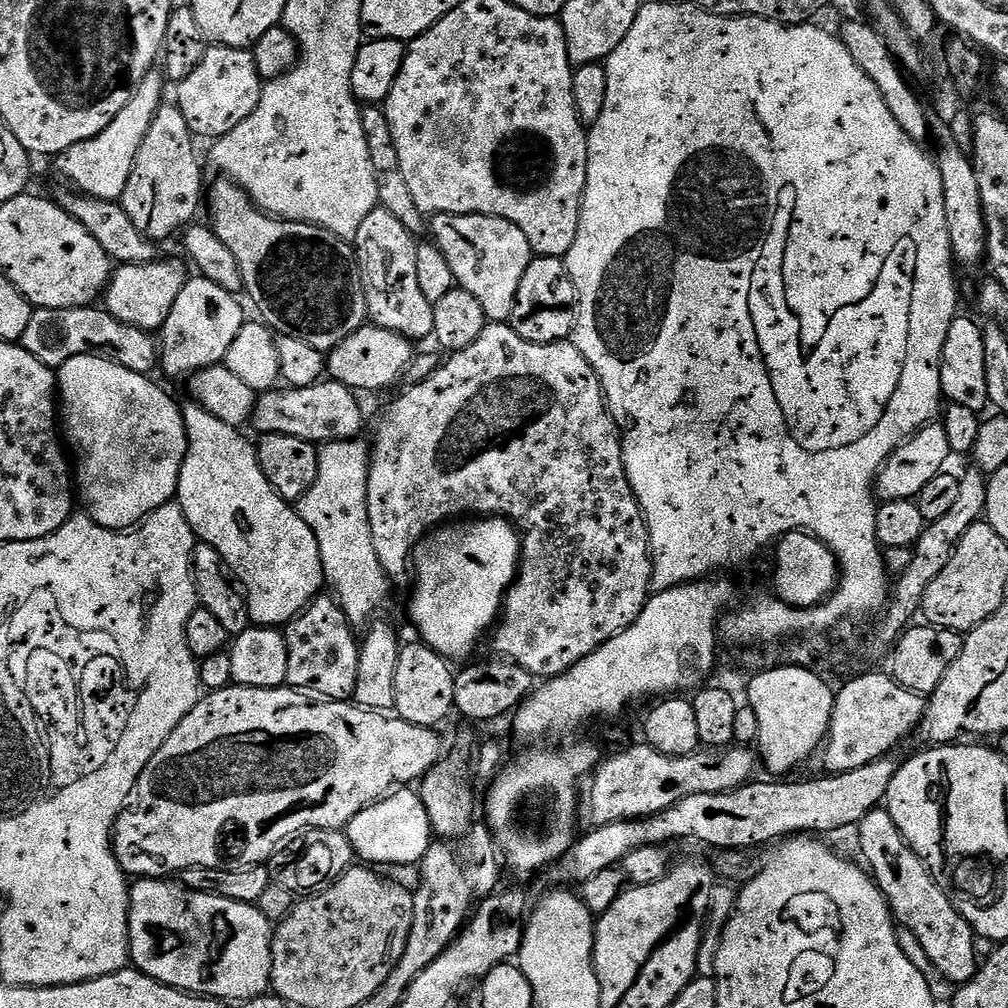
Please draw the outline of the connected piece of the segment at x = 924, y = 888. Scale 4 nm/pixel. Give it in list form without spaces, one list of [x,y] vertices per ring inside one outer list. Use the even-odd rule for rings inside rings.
[[[881,806],[868,812],[866,818],[860,820],[858,831],[860,852],[865,860],[863,863],[887,898],[888,908],[892,911],[893,917],[918,936],[918,941],[922,942],[930,962],[945,979],[959,986],[974,978],[978,967],[976,933],[972,931],[966,918],[962,918],[951,895],[941,887],[937,877],[925,866],[924,860],[918,858],[918,854],[912,852],[906,838],[902,838],[898,826],[894,826],[894,818],[890,818],[887,807]]]

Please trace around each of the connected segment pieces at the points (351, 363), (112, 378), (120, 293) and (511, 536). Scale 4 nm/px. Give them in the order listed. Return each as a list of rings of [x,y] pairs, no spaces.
[[[365,326],[359,328],[346,342],[338,345],[334,351],[327,353],[326,372],[331,379],[337,380],[357,393],[380,392],[391,384],[396,384],[412,367],[414,359],[413,341],[405,336],[394,334],[385,328]]]
[[[75,356],[70,358],[58,370],[58,416],[62,421],[62,436],[66,441],[67,451],[74,461],[74,488],[78,493],[78,500],[84,503],[83,511],[98,526],[108,528],[111,532],[131,530],[139,525],[154,510],[173,503],[176,496],[176,487],[180,484],[180,471],[186,458],[188,449],[188,435],[184,425],[184,413],[181,405],[176,405],[152,378],[138,374],[134,370],[126,370],[121,364],[106,360],[102,356]]]
[[[176,260],[166,261],[164,268],[158,265],[156,262],[119,265],[113,271],[112,279],[102,296],[106,311],[123,324],[140,328],[144,332],[155,333],[163,329],[166,318],[170,318],[170,310],[174,310],[174,301],[182,294],[182,286],[190,279],[190,272]]]
[[[485,515],[463,522],[448,522],[428,533],[416,546],[414,553],[414,584],[412,620],[421,632],[423,643],[445,658],[468,656],[472,647],[484,636],[484,631],[497,623],[504,607],[508,588],[516,580],[520,566],[522,537],[507,519]]]

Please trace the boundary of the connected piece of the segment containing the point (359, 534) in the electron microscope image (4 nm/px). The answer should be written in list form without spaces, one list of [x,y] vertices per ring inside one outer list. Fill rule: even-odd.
[[[360,438],[335,440],[323,445],[319,449],[318,478],[314,478],[314,486],[310,486],[303,498],[294,504],[302,522],[306,522],[306,526],[314,530],[314,538],[318,538],[327,591],[354,626],[367,625],[377,615],[375,612],[387,602],[390,589],[388,575],[382,570],[382,562],[378,562],[374,538],[370,534],[370,448],[362,441]]]

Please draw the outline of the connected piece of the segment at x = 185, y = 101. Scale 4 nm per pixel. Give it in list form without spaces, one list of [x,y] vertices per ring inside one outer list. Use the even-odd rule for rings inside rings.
[[[208,46],[194,74],[179,81],[175,88],[174,103],[182,110],[182,118],[186,118],[186,126],[190,126],[193,137],[219,138],[230,134],[238,122],[250,118],[260,101],[262,81],[249,49]]]

